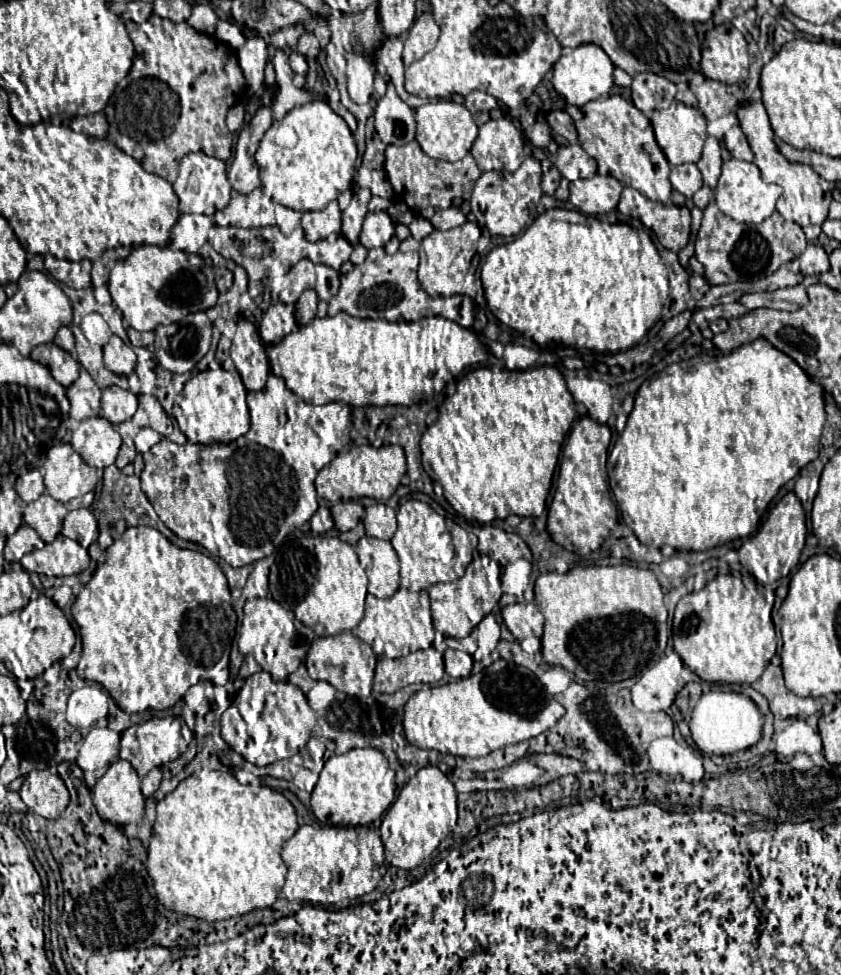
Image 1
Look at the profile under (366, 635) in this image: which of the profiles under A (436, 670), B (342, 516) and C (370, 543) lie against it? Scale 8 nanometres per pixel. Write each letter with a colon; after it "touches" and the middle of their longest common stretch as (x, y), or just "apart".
A: touches (405, 655)
B: apart
C: touches (385, 597)

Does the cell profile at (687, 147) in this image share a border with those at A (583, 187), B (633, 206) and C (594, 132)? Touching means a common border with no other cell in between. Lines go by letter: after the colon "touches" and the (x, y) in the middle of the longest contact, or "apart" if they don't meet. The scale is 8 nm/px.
A: apart
B: apart
C: touches (657, 143)

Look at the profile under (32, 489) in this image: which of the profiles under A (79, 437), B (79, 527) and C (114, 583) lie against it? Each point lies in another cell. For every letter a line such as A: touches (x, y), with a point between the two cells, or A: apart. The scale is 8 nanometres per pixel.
A: apart
B: apart
C: apart

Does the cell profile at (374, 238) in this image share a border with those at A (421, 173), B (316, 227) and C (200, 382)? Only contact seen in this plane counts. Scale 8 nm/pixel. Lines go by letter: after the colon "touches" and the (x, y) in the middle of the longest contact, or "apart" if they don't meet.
A: apart
B: apart
C: apart

